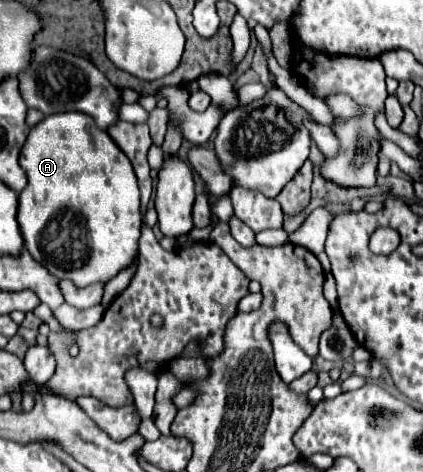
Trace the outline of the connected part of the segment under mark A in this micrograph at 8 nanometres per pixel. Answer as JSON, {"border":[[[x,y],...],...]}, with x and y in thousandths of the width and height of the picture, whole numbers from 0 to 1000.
{"border":[[[142,239],[109,248],[71,273],[47,324],[47,354],[61,367],[61,396],[43,413],[43,477],[57,523],[80,553],[104,561],[137,595],[165,591],[180,608],[255,600],[326,544],[331,506],[331,400],[303,333],[255,290],[251,278],[217,265],[199,239]]]}

